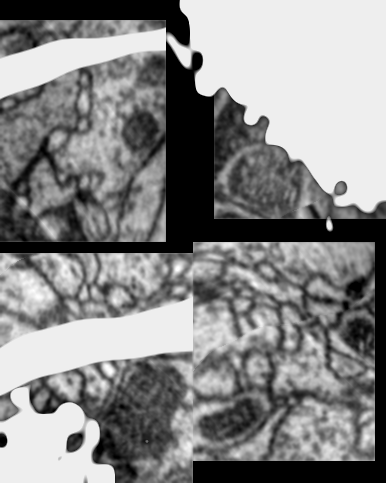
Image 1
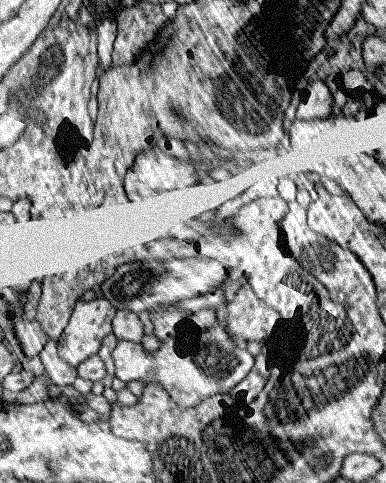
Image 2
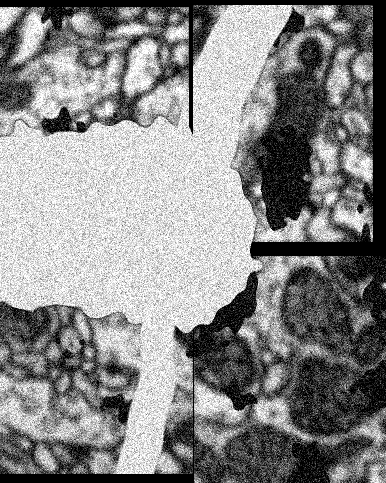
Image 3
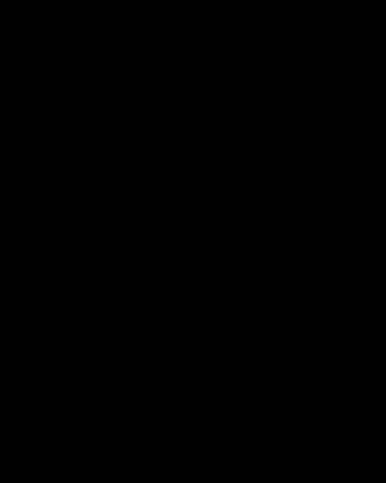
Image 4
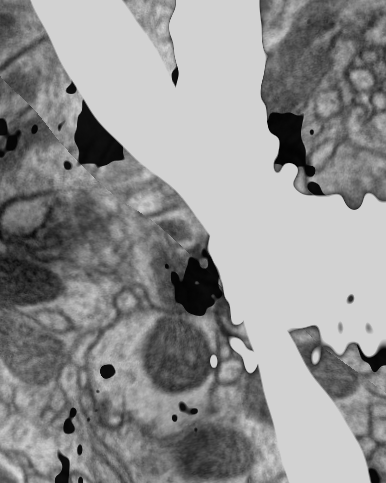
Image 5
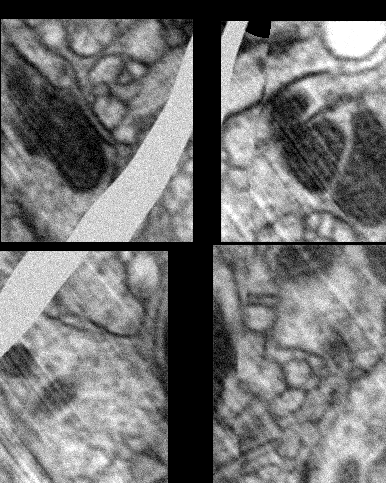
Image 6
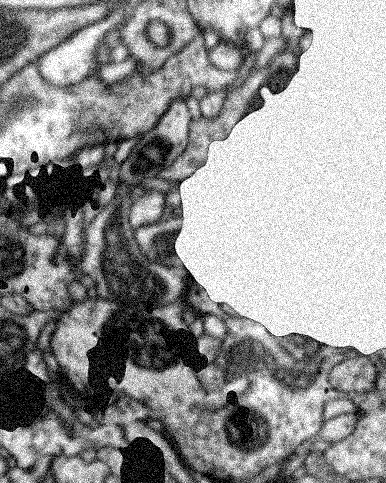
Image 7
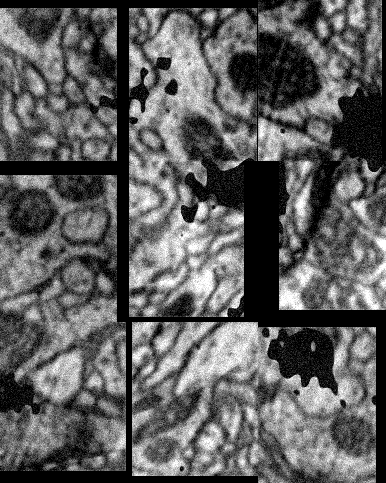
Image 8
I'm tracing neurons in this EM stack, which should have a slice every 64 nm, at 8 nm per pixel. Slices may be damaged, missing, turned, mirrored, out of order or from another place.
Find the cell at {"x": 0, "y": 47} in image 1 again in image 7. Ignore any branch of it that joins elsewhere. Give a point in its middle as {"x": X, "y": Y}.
{"x": 149, "y": 208}

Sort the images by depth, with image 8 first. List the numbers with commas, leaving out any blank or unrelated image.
8, 7, 5, 3, 1, 6, 2

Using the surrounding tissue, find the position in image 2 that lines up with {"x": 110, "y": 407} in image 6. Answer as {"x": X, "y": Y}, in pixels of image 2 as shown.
{"x": 59, "y": 198}

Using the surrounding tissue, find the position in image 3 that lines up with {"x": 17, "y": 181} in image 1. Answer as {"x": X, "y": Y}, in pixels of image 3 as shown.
{"x": 168, "y": 69}

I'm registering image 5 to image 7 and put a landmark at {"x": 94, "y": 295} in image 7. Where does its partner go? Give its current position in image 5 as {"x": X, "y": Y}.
{"x": 144, "y": 303}

